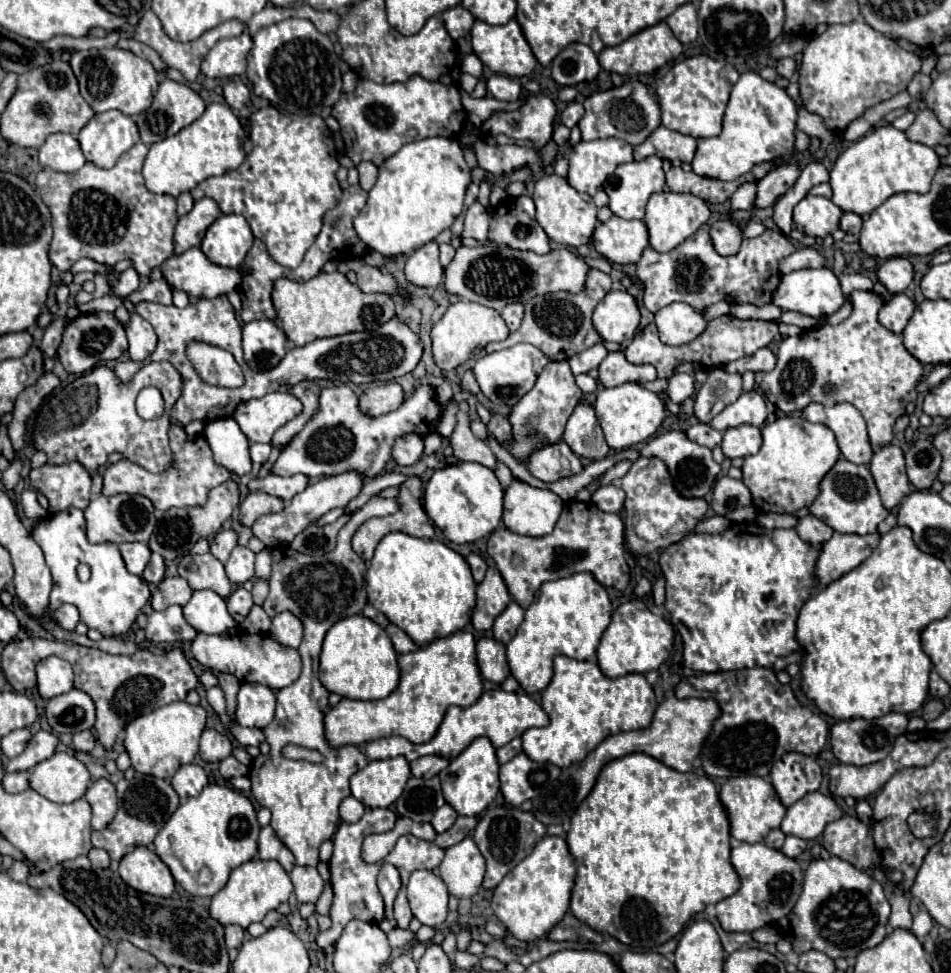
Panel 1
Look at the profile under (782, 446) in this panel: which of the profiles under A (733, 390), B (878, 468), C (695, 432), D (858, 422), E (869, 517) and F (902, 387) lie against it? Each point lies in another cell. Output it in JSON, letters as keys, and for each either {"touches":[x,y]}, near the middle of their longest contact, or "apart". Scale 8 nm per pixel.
{"A":"apart","B":"apart","C":"apart","D":{"touches":[827,427]},"E":{"touches":[821,482]},"F":{"touches":[789,413]}}

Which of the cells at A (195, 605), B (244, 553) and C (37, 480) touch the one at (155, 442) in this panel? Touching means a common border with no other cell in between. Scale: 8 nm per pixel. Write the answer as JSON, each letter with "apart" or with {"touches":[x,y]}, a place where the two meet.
{"A":"apart","B":"apart","C":{"touches":[72,461]}}

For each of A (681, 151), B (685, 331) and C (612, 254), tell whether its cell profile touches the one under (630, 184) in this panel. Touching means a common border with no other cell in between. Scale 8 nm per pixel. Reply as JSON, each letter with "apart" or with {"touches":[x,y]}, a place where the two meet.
{"A":{"touches":[648,157]},"B":"apart","C":{"touches":[627,218]}}

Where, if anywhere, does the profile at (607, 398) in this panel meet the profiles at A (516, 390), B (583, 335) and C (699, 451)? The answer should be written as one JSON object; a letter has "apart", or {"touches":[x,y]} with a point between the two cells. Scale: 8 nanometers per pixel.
{"A":"apart","B":"apart","C":{"touches":[649,438]}}

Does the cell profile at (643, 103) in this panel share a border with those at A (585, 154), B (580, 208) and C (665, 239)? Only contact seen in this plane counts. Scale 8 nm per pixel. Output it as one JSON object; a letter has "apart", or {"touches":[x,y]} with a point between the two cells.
{"A":{"touches":[609,137]},"B":"apart","C":"apart"}

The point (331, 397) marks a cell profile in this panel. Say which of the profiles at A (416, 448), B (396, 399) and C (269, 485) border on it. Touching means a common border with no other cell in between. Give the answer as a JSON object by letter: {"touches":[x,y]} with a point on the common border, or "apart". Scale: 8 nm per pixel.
{"A":{"touches":[403,435]},"B":{"touches":[378,415]},"C":{"touches":[292,475]}}

